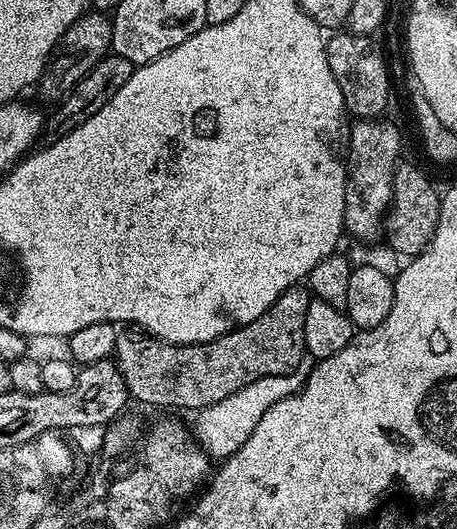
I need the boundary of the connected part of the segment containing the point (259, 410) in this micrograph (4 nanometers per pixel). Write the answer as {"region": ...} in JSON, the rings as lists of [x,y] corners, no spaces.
{"region":[[[298,370],[282,376],[259,378],[247,386],[243,386],[243,390],[235,390],[235,394],[215,402],[209,408],[200,409],[196,413],[197,432],[195,428],[195,439],[197,443],[214,461],[224,460],[226,456],[233,454],[239,446],[243,446],[243,442],[247,442],[247,438],[251,438],[255,426],[259,426],[259,420],[277,402],[292,396],[293,393],[301,389],[305,377],[306,373]]]}

